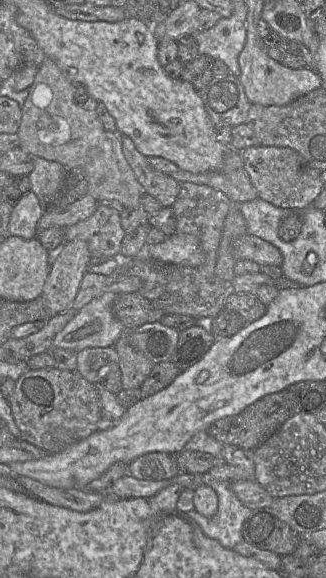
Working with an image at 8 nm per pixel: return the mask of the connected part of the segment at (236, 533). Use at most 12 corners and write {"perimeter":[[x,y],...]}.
{"perimeter":[[208,472],[194,476],[215,490],[218,509],[205,517],[185,514],[207,537],[233,549],[243,541],[251,509],[237,498],[231,483]]}

